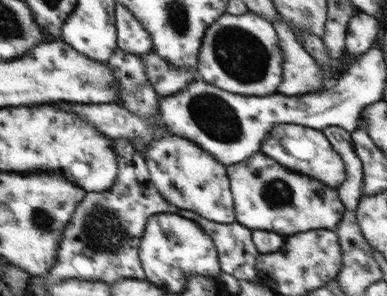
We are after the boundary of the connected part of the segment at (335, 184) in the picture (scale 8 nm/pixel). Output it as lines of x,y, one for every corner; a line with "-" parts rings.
277,124
262,139
262,148
266,156
273,158
287,169
297,173
310,175
316,180
337,189
346,178
346,169
340,155
332,148
323,131
300,126
299,124

